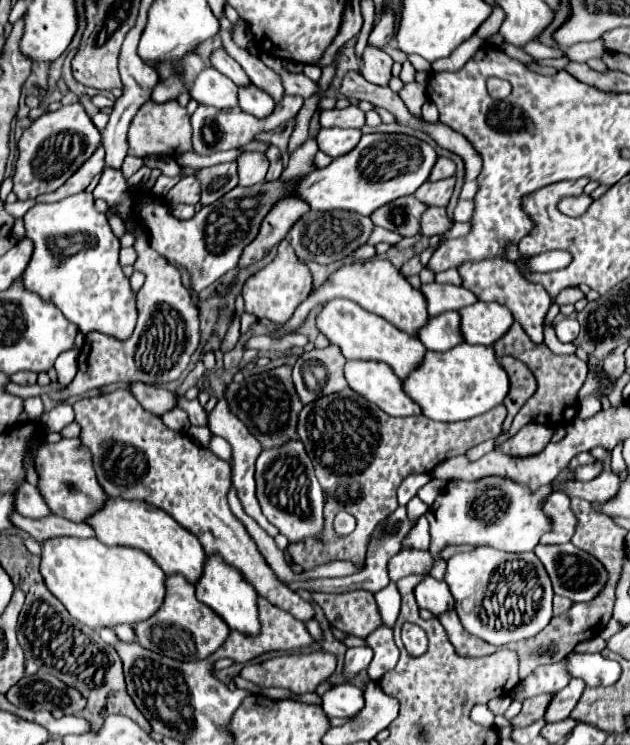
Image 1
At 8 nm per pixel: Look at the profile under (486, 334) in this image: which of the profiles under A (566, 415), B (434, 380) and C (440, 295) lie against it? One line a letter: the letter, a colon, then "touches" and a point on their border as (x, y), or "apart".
A: touches (503, 334)
B: touches (477, 344)
C: touches (467, 305)

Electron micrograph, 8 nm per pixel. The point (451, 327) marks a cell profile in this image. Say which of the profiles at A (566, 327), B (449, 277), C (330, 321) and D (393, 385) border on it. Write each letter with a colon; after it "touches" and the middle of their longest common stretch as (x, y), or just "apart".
A: apart
B: apart
C: touches (421, 343)
D: apart

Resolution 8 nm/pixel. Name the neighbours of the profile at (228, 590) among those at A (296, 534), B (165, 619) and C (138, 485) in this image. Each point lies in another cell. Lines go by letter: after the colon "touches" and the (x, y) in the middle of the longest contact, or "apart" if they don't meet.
A: apart
B: touches (210, 607)
C: touches (237, 569)

